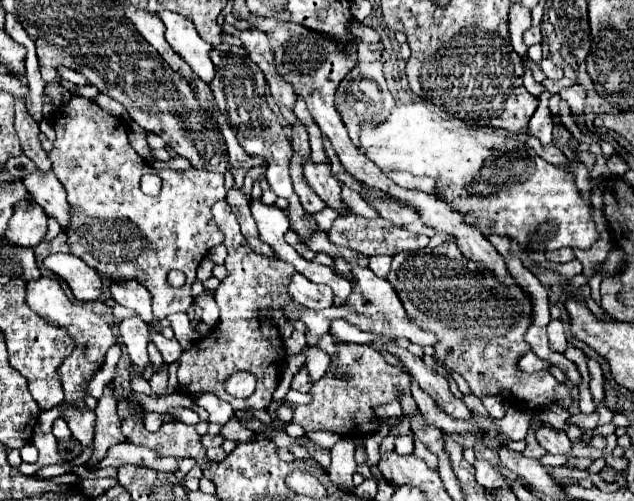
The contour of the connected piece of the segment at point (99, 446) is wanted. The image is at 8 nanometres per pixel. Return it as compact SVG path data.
M106 385L104 395L98 399L96 407L96 435L94 435L94 453L88 465L94 465L106 457L106 451L116 445L124 443L126 437L120 431L120 419L118 419L118 399L112 391L112 385Z

